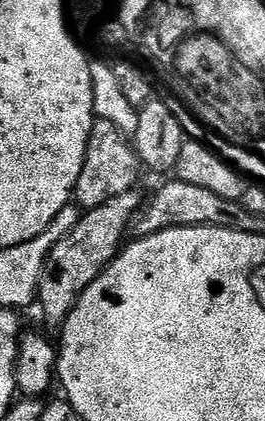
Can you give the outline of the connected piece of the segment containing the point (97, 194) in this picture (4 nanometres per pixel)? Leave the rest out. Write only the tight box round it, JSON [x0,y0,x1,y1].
[73,118,143,209]

